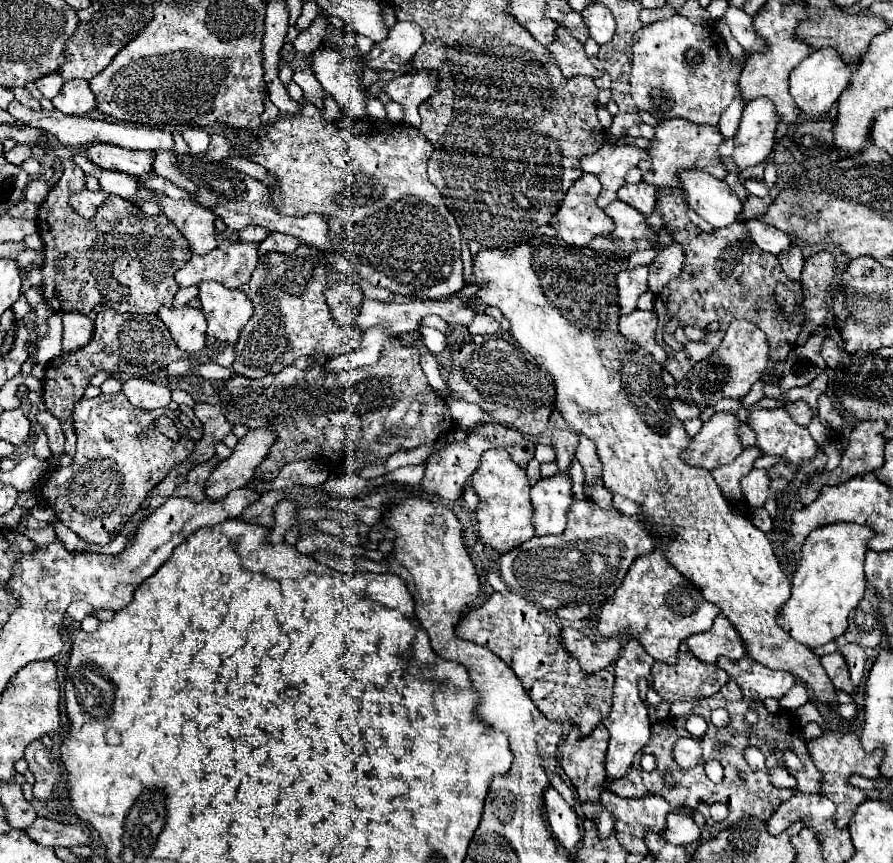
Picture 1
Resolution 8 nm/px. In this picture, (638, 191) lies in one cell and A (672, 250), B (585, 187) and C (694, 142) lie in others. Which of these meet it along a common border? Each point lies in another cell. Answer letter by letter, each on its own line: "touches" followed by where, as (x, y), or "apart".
A: apart
B: apart
C: touches (649, 183)

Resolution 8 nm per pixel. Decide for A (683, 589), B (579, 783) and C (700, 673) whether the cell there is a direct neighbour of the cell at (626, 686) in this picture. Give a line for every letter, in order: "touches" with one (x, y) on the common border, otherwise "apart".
A: touches (642, 647)
B: touches (606, 752)
C: touches (650, 669)

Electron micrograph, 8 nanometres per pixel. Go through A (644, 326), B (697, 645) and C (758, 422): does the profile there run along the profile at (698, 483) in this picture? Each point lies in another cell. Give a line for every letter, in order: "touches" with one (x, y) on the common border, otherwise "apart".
A: touches (636, 344)
B: touches (736, 631)
C: apart

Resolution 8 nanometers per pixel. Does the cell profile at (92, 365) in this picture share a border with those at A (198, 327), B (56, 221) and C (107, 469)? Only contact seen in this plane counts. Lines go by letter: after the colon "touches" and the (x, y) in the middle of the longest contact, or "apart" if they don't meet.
A: touches (172, 336)
B: touches (128, 312)
C: touches (74, 427)

